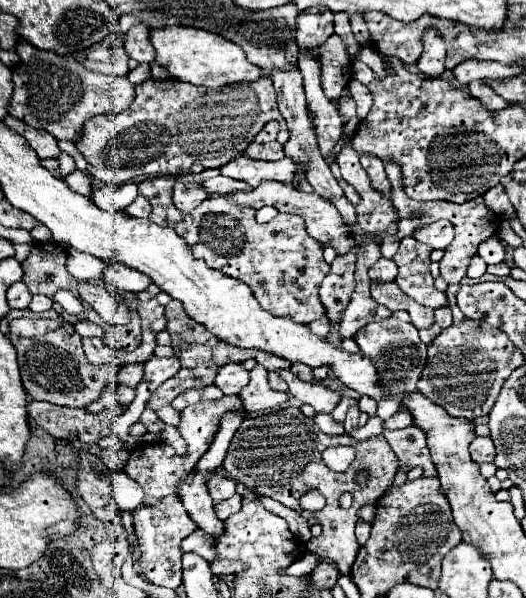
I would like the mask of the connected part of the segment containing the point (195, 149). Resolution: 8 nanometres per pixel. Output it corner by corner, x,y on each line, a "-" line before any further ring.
269,75
257,83
233,83
217,89
197,87
177,79
147,79
135,85
135,99
125,111
91,117
83,127
77,149
89,161
87,173
91,177
103,183
125,183
135,177
175,175
181,169
189,171
193,163
205,169
221,167
237,155
243,155
251,139
271,119
279,122
278,141
285,145
289,131
273,99

